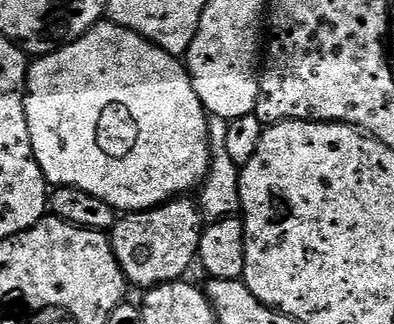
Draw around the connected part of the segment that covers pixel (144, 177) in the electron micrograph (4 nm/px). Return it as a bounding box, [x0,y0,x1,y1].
[24,22,211,214]

